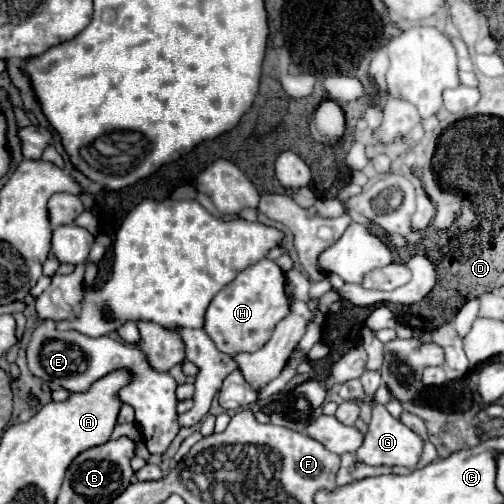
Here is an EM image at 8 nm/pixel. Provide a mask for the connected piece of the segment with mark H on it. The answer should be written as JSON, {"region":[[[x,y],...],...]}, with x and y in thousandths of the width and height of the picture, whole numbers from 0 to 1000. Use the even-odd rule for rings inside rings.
{"region":[[[520,512],[480,536],[460,563],[437,575],[417,599],[405,631],[405,659],[437,690],[468,706],[476,698],[508,698],[540,667],[544,647],[575,623],[575,591],[567,583],[567,544],[532,512]]]}

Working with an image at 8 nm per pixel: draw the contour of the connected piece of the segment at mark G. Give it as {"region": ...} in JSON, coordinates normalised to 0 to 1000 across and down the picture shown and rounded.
{"region":[[[738,806],[738,833],[722,869],[722,881],[706,897],[706,909],[722,921],[738,925],[806,925],[806,929],[825,929],[825,921],[837,909],[841,893],[841,873],[833,861],[825,861],[817,849],[802,845],[794,833],[786,833],[762,806]]]}

